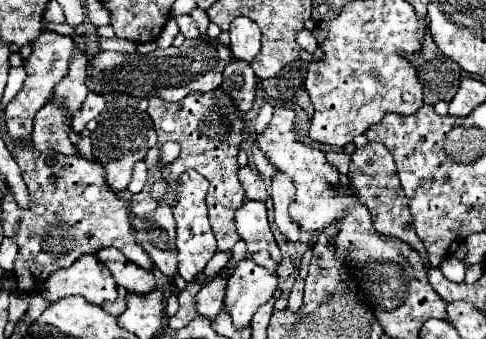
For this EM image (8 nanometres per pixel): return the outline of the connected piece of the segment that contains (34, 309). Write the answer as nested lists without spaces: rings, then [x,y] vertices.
[[[34,296],[34,298],[30,298],[30,308],[28,308],[28,316],[26,316],[26,322],[30,322],[30,320],[36,320],[46,308],[50,306],[50,302],[46,300],[46,298],[42,298],[42,296]]]

